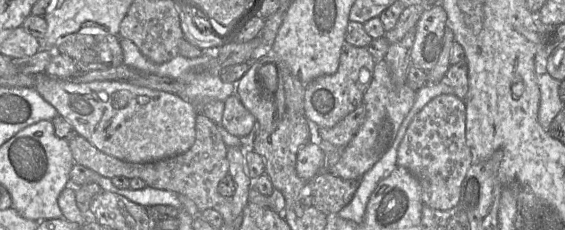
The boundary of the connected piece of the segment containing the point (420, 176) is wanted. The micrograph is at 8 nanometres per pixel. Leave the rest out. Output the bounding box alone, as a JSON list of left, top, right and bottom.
[397,94,473,211]

